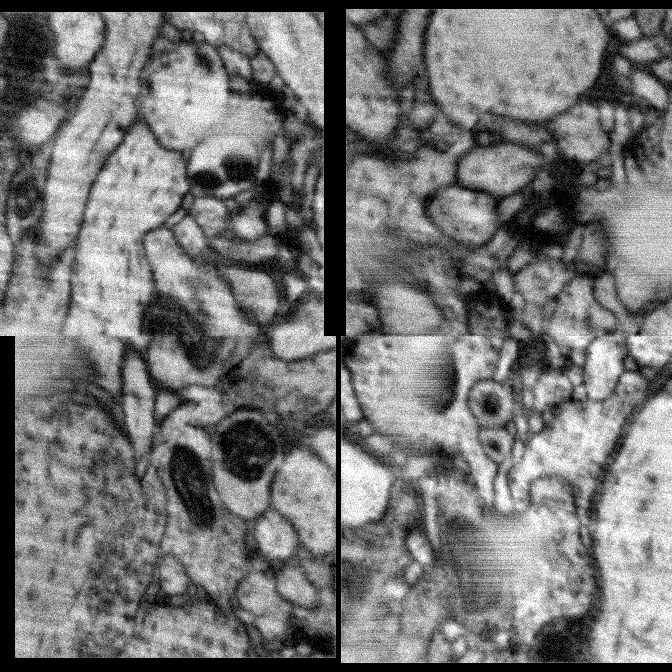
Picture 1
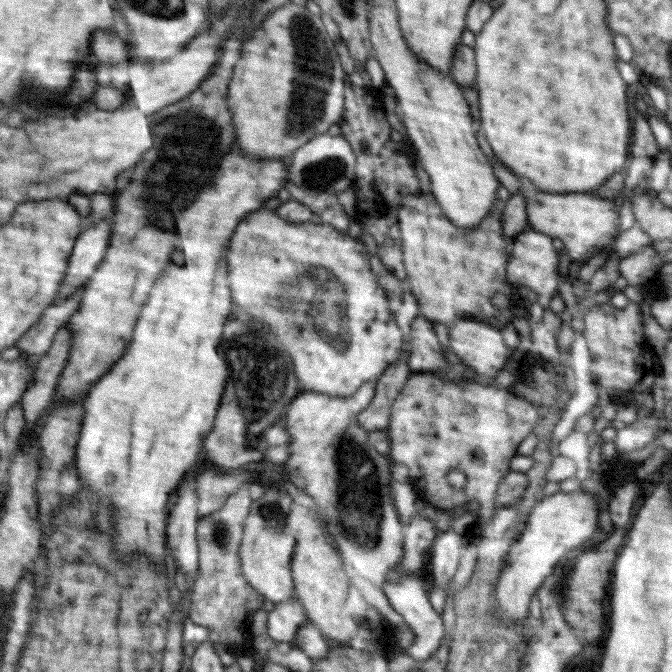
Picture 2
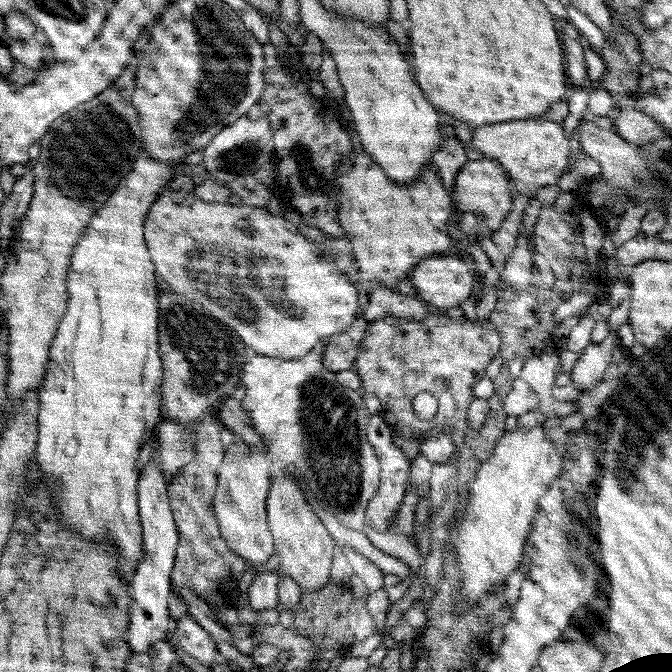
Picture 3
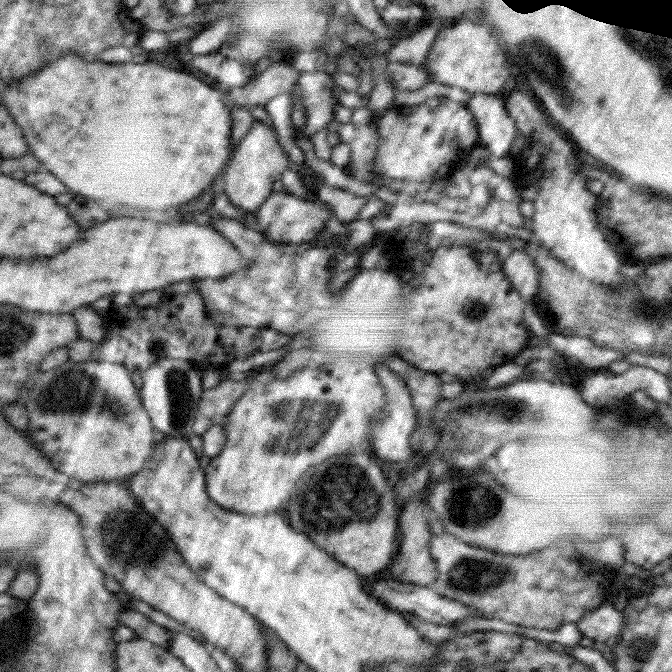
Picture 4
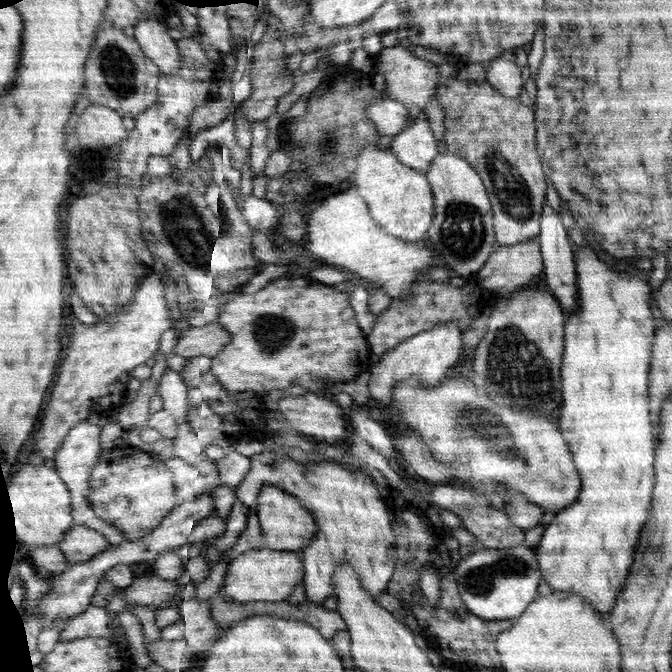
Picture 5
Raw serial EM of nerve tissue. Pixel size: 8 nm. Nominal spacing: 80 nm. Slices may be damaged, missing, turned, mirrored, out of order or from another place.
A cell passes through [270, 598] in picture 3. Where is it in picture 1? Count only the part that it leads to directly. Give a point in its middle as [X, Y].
[277, 539]

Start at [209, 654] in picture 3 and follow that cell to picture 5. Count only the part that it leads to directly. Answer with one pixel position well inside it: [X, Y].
[506, 78]

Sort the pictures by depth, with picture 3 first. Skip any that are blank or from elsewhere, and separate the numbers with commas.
3, 2, 4, 5, 1

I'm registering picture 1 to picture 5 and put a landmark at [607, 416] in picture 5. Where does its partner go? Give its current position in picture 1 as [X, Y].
[108, 296]

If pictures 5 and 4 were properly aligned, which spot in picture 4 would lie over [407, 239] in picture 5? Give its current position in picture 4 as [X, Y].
[499, 446]

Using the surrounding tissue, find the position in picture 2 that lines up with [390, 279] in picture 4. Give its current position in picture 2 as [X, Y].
[487, 357]

